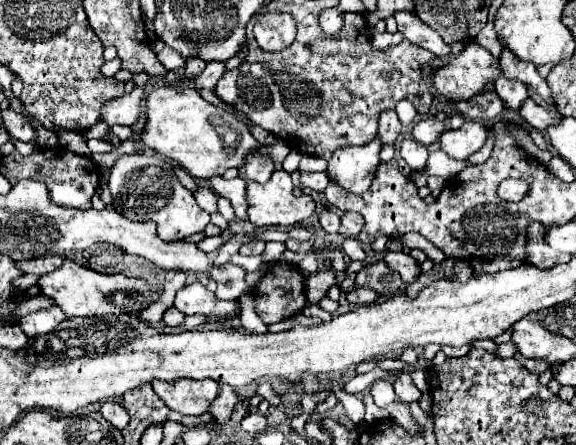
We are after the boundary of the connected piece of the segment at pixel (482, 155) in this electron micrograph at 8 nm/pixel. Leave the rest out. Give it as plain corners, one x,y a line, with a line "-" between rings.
489,128
489,133
487,133
487,141
484,146
478,152
466,159
466,161
471,165
484,163
490,157
494,143
495,135
493,133
493,129

